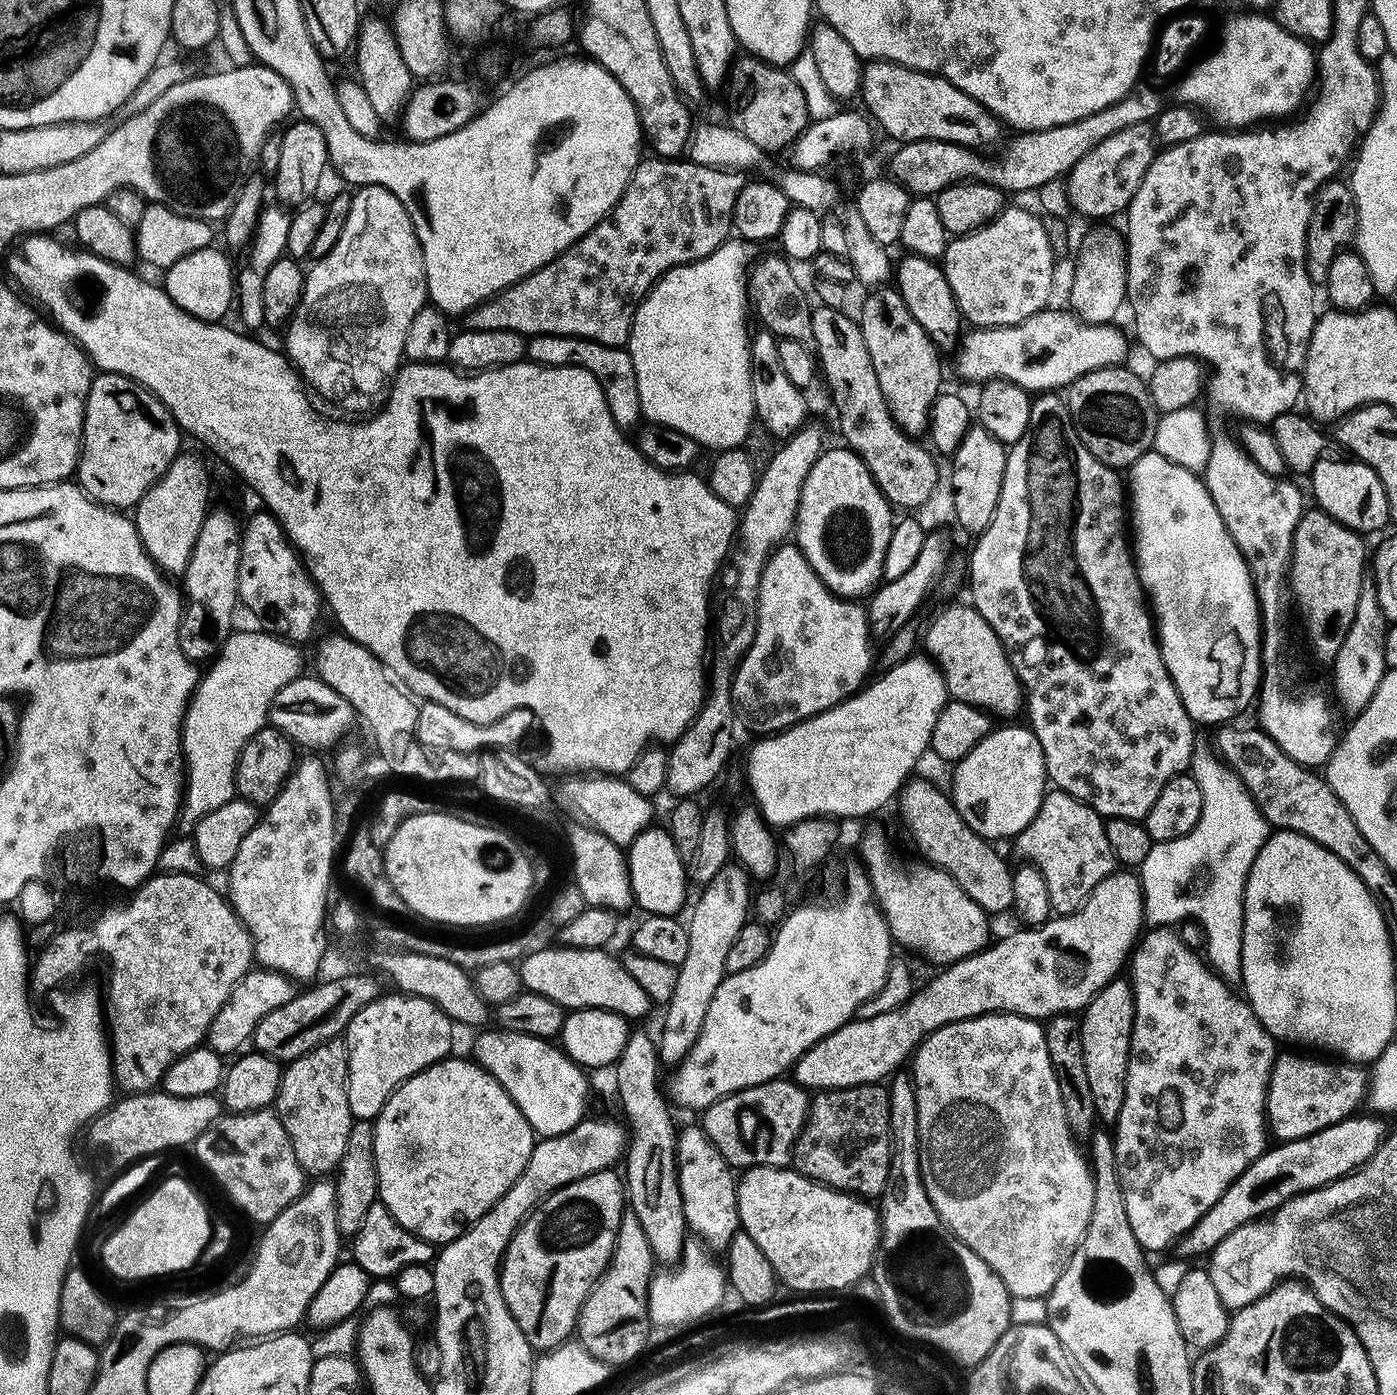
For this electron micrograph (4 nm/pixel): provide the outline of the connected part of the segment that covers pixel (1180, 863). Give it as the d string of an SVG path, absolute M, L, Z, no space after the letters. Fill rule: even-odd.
M1197 742L1192 748L1190 774L1198 782L1198 786L1202 786L1202 818L1198 818L1198 826L1194 826L1194 830L1190 830L1190 834L1186 834L1182 838L1174 838L1170 842L1162 842L1161 844L1153 843L1152 849L1146 856L1145 861L1138 867L1138 875L1140 885L1144 891L1145 921L1152 926L1176 926L1179 920L1197 920L1197 922L1200 923L1201 930L1204 931L1204 940L1208 943L1208 952L1206 951L1208 963L1211 964L1212 969L1215 970L1222 979L1229 982L1236 982L1241 979L1240 971L1242 970L1242 946L1244 945L1244 887L1248 881L1250 866L1254 866L1254 858L1258 858L1258 850L1262 850L1262 846L1268 841L1270 826L1266 822L1266 818L1262 818L1258 806L1250 798L1246 786L1232 773L1232 769L1220 759L1219 755L1217 755L1209 745L1208 748L1204 745L1204 742Z

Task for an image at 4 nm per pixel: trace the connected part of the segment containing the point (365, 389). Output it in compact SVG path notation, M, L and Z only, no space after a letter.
M377 184L361 187L353 195L350 218L346 218L338 242L334 242L331 250L315 263L312 269L307 269L300 300L283 329L284 355L313 393L321 392L336 400L354 400L357 396L383 393L404 360L406 330L410 330L414 314L418 314L428 300L424 259L410 214L406 214L402 202L398 202L390 190Z

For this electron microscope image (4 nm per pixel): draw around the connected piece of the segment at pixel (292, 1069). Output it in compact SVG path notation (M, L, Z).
M343 1039L328 1040L314 1050L287 1061L274 1111L294 1146L294 1158L309 1177L324 1178L335 1173L346 1150L346 1138L354 1117L348 1101L348 1045Z

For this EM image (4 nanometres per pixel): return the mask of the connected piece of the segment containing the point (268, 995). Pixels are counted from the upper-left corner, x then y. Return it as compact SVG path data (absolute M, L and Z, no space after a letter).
M259 966L253 967L238 982L238 986L234 986L234 990L228 1001L222 1006L222 1010L218 1010L218 1014L214 1014L214 1022L210 1022L208 1027L207 1047L213 1048L225 1058L239 1053L245 1047L243 1044L247 1045L251 1041L252 1035L256 1033L258 1022L262 1022L262 1018L266 1018L266 1014L270 1014L270 1010L278 1010L282 1006L286 1006L286 1002L290 1002L290 998L294 998L297 991L297 985L290 977L284 976L281 972Z

